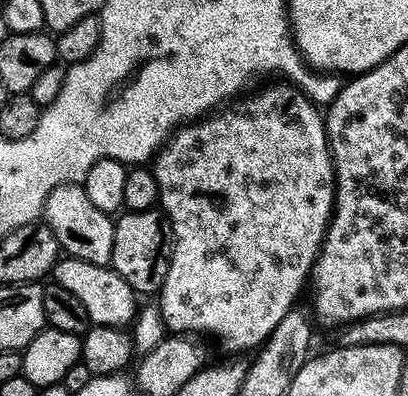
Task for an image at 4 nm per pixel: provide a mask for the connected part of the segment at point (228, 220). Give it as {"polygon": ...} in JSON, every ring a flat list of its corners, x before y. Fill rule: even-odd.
{"polygon":[[270,82,262,87,254,90,259,92,251,91,219,107,205,118,187,122,181,128,174,129,173,136,158,149,152,161,158,187,158,203,170,219,174,231,174,253,168,266,168,278,164,278,161,293,157,297,159,300,156,301,156,307,162,313,162,323,174,334,211,332,218,336,219,342,230,354,246,354,242,352,265,344,272,330,280,326,280,318,284,318,284,314,288,314,299,303,298,295,311,279,318,252,322,249,322,240,330,225,330,217,334,214,334,163,330,157,323,109,289,82]]}

